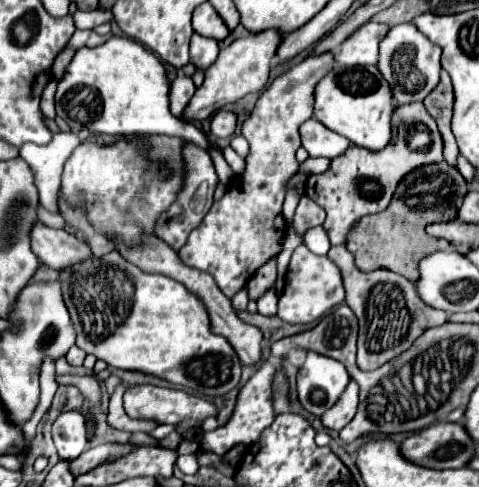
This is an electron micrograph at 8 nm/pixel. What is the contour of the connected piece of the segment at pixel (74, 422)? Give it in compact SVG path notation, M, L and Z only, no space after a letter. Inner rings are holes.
M63 412L53 422L53 440L61 460L75 460L87 450L87 430L81 412Z

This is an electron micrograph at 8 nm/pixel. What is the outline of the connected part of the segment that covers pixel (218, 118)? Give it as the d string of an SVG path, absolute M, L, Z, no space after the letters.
M219 110L211 118L211 134L215 138L229 138L235 132L235 126L237 126L237 116L233 112Z

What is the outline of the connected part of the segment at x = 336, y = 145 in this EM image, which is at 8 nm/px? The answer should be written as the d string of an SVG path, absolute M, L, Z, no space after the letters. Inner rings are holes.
M309 118L307 122L303 122L299 128L299 134L301 134L301 144L307 150L309 158L317 158L317 156L337 158L351 144L341 134L331 132L329 128L325 128L315 118Z

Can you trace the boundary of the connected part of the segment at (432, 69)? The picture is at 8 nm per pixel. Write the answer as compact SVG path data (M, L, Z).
M399 24L385 34L385 38L379 42L379 62L377 68L381 70L381 76L393 86L393 98L397 104L407 102L421 102L439 82L439 64L441 48L429 42L427 38L421 38L419 30L413 24Z

